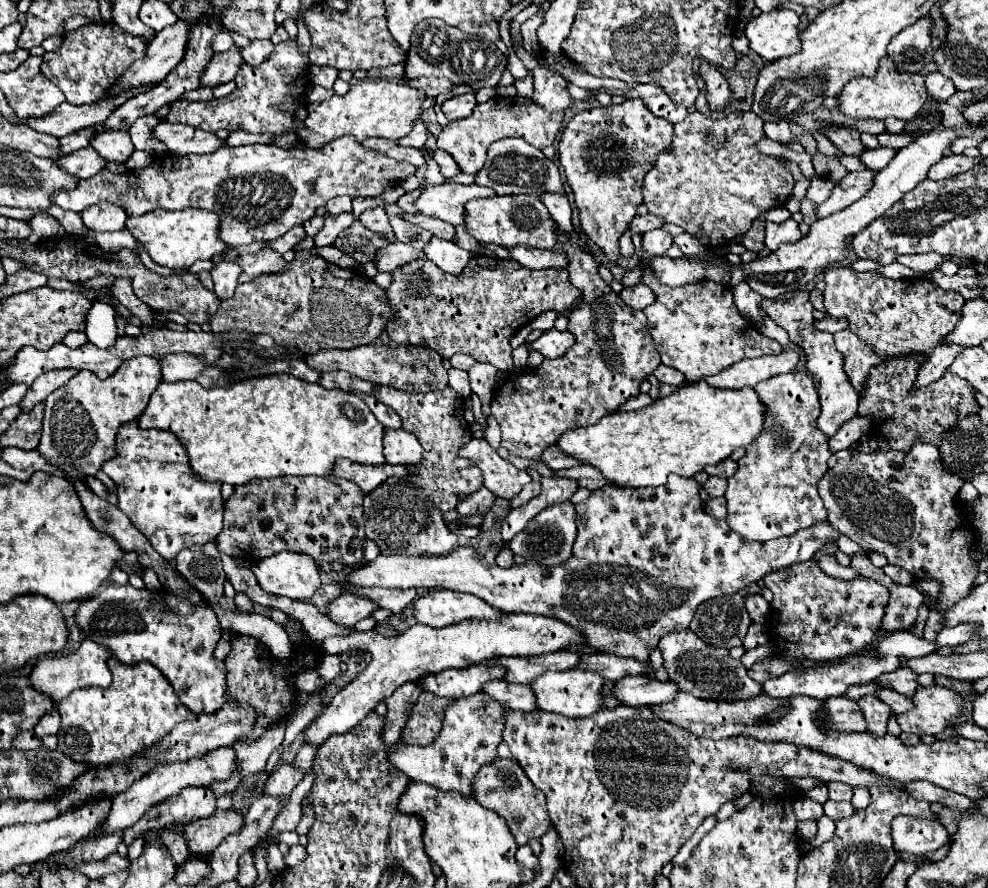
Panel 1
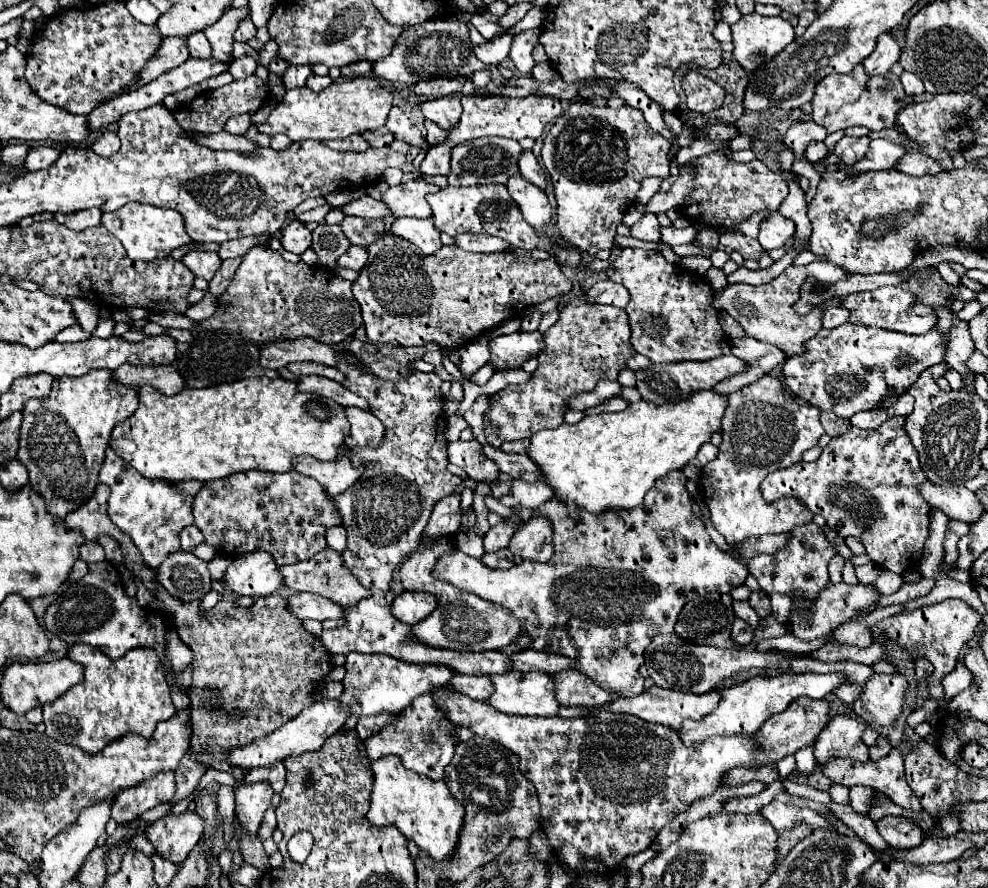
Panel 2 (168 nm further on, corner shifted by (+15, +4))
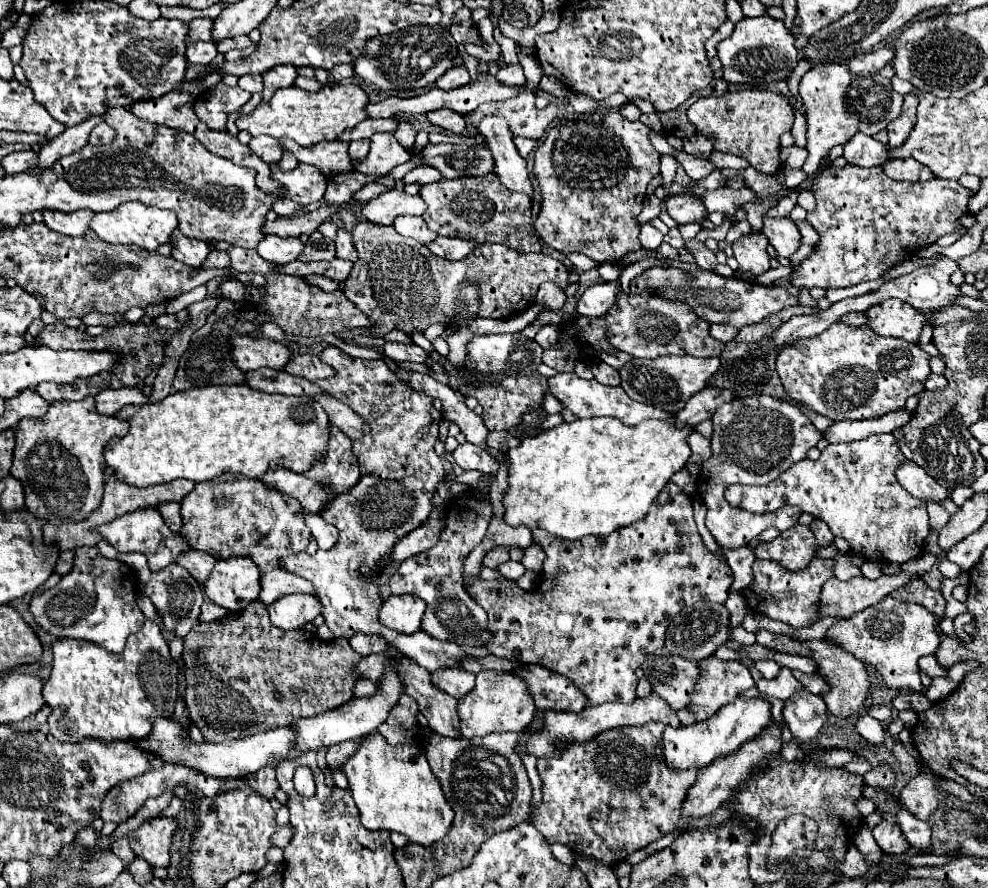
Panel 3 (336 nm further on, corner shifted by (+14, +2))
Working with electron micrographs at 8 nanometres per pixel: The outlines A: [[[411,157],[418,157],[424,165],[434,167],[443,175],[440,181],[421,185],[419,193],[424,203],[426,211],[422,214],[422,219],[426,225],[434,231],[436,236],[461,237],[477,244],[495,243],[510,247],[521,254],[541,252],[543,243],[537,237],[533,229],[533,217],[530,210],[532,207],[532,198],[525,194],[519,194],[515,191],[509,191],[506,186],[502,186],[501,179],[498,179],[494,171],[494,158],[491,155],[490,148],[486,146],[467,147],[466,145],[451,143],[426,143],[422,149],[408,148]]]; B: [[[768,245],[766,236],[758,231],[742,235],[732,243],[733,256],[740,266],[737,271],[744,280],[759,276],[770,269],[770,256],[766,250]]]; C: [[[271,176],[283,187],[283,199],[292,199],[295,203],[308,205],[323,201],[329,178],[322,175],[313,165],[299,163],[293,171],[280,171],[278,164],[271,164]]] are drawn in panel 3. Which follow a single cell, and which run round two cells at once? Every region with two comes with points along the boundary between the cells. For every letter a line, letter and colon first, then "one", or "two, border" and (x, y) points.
A: two, border (492, 174), (488, 173), (479, 177), (443, 178)
B: one
C: one

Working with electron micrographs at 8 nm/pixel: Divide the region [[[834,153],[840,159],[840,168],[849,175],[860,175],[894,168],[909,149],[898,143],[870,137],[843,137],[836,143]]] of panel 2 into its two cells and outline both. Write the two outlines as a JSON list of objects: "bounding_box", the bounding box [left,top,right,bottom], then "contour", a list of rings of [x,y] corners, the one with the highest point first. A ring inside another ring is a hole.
[{"bounding_box":[834,137,870,165],"contour":[[[843,137],[836,143],[834,153],[840,159],[840,165],[854,165],[863,159],[870,146],[870,137]]]},{"bounding_box":[840,138,909,175],"contour":[[[877,138],[870,140],[870,146],[865,157],[854,165],[840,165],[842,171],[849,175],[860,175],[894,168],[899,159],[908,153],[909,149],[898,143]]]}]

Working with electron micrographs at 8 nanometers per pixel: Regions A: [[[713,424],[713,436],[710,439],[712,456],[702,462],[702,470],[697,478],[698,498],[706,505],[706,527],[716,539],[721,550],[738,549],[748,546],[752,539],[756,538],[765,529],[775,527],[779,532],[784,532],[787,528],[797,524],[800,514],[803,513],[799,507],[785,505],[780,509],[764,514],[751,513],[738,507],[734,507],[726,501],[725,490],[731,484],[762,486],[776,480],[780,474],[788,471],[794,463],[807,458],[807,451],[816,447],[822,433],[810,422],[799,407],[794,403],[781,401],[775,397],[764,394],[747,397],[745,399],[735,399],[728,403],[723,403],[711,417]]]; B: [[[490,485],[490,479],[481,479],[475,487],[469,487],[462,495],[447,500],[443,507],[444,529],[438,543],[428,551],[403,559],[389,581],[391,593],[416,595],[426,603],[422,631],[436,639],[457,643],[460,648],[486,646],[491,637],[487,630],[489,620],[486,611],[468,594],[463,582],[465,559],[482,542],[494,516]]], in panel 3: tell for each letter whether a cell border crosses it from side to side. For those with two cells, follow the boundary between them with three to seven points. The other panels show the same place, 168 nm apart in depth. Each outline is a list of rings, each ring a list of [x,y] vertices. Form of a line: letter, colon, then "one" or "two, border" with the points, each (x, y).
A: one
B: one

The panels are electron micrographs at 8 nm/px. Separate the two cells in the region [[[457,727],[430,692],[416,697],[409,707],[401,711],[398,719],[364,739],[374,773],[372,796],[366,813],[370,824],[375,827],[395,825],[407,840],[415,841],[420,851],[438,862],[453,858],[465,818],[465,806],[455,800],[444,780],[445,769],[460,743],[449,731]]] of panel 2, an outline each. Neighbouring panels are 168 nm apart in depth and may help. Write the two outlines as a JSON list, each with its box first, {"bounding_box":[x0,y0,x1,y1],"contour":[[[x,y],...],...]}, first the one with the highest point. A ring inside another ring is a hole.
[{"bounding_box":[364,692,460,781],"contour":[[[432,692],[416,697],[410,702],[409,707],[401,711],[398,719],[390,725],[382,726],[378,733],[364,739],[366,754],[370,760],[395,756],[402,761],[405,769],[421,773],[432,781],[440,781],[445,778],[445,769],[454,757],[454,750],[460,741],[449,734],[449,731],[457,729],[457,724],[449,720],[446,711],[438,706]]]},{"bounding_box":[366,756,465,862],"contour":[[[388,756],[372,760],[374,782],[366,816],[375,827],[395,825],[407,840],[415,841],[417,847],[434,859],[444,862],[453,858],[457,850],[465,818],[465,806],[455,800],[445,780],[432,781],[429,777],[405,769],[398,757]]]}]

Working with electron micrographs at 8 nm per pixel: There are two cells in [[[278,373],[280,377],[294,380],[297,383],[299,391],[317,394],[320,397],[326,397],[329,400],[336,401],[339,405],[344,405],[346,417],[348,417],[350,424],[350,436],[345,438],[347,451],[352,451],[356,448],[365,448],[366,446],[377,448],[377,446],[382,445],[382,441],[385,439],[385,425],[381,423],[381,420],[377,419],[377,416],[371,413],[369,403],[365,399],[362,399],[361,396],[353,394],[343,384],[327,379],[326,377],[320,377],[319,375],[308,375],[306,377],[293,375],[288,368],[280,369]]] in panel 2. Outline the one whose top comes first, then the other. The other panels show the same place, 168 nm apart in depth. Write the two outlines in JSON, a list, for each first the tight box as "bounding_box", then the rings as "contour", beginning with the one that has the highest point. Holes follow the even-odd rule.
[{"bounding_box":[278,368,371,412],"contour":[[[288,368],[280,369],[278,373],[280,377],[294,380],[299,391],[329,398],[329,400],[336,401],[336,403],[344,405],[344,407],[354,406],[362,411],[371,412],[370,405],[365,399],[362,399],[357,394],[353,394],[350,389],[347,389],[341,383],[337,383],[337,381],[332,381],[319,375],[308,375],[306,377],[293,375]]]},{"bounding_box":[344,407,386,450],"contour":[[[358,407],[344,408],[350,424],[350,436],[345,438],[346,450],[381,446],[386,431],[381,420],[373,413],[362,411]]]}]

